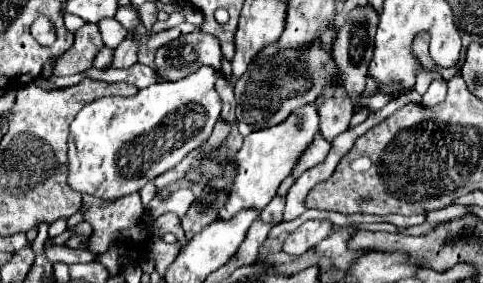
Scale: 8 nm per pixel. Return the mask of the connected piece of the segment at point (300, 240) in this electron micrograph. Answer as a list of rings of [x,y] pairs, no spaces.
[[[328,218],[308,220],[286,238],[282,250],[288,254],[304,254],[306,250],[316,246],[318,242],[322,242],[330,234],[332,234],[332,222]]]

